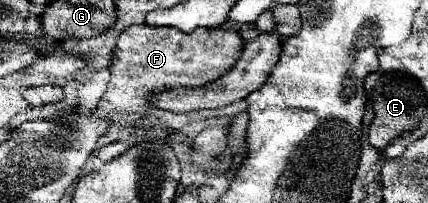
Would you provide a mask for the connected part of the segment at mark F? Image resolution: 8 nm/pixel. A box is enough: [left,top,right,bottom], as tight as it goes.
[94,25,244,125]

